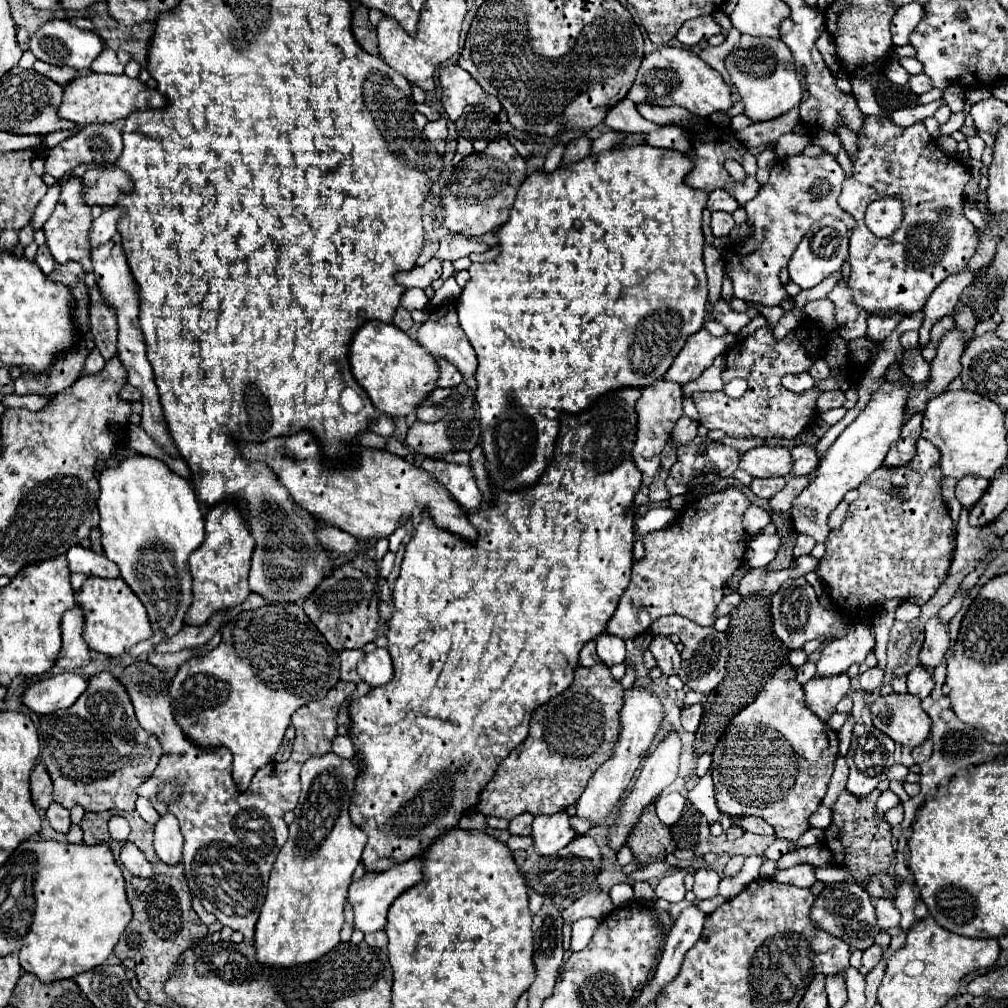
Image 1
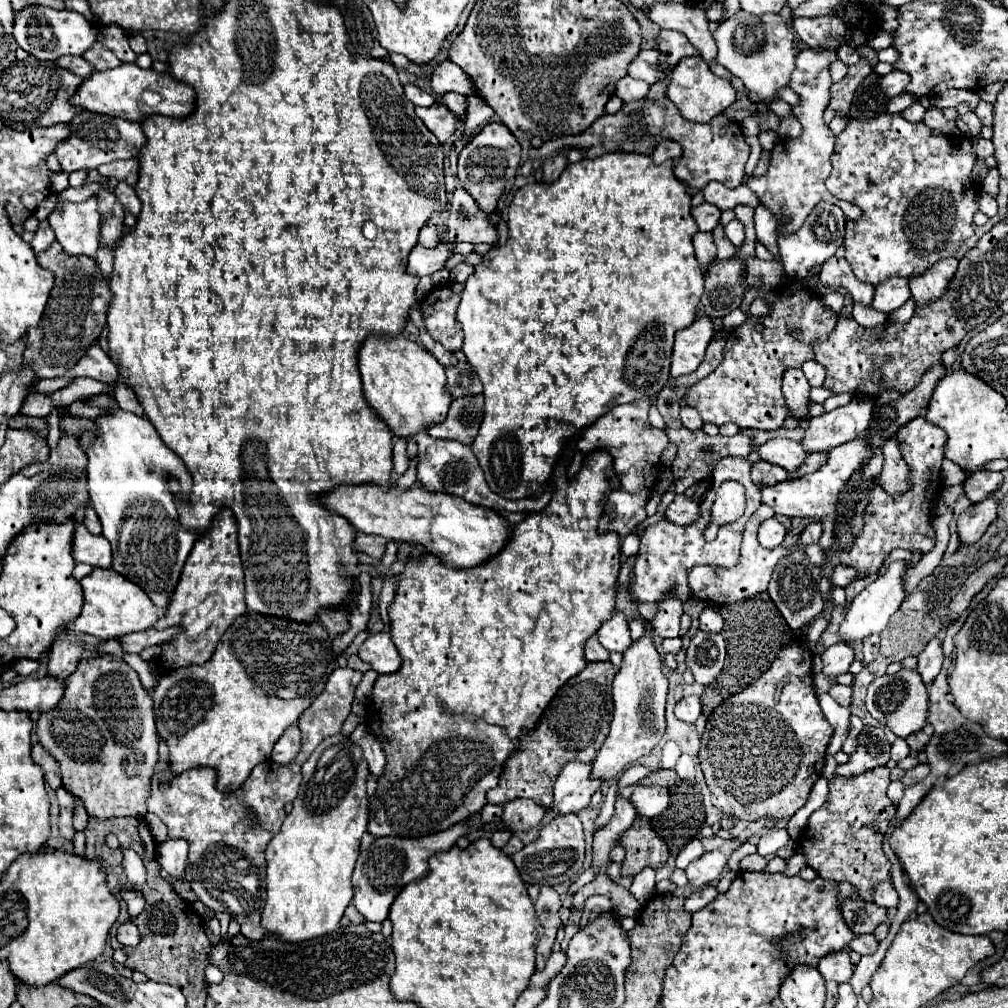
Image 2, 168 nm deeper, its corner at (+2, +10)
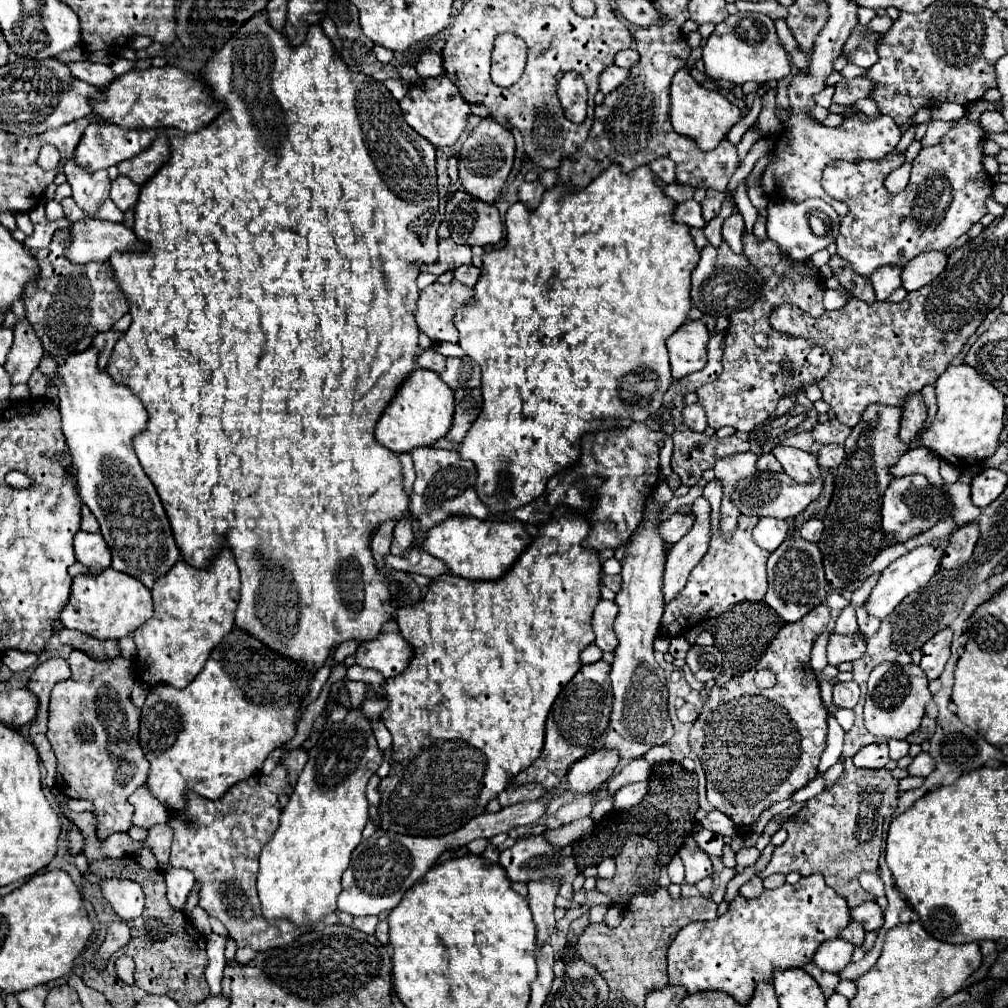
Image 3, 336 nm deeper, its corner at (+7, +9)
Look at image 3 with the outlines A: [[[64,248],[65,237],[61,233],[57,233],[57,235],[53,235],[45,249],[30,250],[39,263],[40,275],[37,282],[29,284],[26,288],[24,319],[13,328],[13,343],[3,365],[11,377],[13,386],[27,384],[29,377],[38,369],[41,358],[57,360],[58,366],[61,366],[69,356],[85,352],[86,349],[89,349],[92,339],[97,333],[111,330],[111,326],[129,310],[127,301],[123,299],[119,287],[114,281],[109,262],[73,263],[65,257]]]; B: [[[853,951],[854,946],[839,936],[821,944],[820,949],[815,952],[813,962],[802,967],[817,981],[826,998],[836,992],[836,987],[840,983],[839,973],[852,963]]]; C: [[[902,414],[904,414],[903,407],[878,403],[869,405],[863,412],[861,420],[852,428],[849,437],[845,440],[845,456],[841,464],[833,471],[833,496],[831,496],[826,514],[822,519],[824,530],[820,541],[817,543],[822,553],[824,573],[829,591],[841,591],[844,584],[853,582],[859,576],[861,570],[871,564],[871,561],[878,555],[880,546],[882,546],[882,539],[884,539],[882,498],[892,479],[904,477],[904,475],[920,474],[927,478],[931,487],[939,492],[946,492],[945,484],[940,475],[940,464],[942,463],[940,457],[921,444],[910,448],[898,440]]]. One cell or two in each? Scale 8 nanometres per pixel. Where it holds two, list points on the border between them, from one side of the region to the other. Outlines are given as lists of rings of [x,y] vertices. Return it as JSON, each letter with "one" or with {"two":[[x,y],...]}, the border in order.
{"A":{"two":[[24,317],[40,341],[44,357]]},"B":{"two":[[813,961],[818,968],[838,974]]},"C":{"two":[[908,447],[887,470],[894,477]]}}

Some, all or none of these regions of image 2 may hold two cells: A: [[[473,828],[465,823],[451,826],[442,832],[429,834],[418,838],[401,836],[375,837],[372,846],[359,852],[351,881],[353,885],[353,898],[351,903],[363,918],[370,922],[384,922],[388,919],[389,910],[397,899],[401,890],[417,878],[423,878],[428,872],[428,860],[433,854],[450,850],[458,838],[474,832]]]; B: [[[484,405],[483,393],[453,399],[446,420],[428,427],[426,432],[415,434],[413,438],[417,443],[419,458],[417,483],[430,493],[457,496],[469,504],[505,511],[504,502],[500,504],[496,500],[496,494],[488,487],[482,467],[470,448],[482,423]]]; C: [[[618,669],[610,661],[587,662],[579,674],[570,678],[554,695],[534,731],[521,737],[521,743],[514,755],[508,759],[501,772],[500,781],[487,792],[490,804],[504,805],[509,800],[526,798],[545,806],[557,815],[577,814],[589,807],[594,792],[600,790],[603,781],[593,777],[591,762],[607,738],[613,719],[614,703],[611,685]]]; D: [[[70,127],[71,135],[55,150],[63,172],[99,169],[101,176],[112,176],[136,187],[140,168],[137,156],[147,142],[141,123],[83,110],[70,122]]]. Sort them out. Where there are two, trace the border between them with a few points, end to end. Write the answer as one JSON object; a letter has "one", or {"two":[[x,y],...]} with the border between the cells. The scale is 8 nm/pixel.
{"A":"one","B":{"two":[[426,433],[433,437],[452,439],[469,446]]},"C":{"two":[[590,763],[572,759],[559,771],[553,782],[553,802],[551,807]]},"D":{"two":[[136,157],[115,159],[102,164],[98,168]]}}

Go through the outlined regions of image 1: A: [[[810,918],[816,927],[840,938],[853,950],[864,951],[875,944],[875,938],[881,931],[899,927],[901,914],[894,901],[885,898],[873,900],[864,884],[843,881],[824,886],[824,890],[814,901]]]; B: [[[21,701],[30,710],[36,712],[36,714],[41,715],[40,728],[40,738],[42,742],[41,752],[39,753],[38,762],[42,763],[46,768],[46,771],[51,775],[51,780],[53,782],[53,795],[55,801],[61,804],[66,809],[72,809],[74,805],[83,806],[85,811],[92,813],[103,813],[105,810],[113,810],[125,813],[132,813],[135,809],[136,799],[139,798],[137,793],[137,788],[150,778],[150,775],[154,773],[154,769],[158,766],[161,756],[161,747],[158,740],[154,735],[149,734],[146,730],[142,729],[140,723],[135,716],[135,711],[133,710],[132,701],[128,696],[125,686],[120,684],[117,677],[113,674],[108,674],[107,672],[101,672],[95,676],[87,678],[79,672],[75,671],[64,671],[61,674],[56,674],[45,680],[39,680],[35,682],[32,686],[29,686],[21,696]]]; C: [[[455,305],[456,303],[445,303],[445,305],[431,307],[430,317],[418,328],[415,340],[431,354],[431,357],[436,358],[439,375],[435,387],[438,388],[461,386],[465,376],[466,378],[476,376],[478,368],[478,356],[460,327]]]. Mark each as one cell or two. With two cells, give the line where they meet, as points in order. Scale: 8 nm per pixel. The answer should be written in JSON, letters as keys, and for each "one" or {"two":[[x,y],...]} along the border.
{"A":{"two":[[875,900],[874,913],[880,931]]},"B":{"two":[[88,678],[87,686],[70,705],[41,715]]},"C":{"two":[[436,359],[438,357],[447,359],[463,377]]}}

